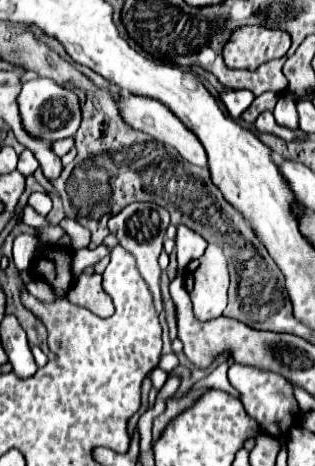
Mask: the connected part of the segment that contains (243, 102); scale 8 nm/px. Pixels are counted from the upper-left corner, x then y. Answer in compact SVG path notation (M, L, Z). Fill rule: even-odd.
M226 90L226 92L220 92L220 100L224 102L232 118L240 118L240 114L252 104L254 96L248 90Z

